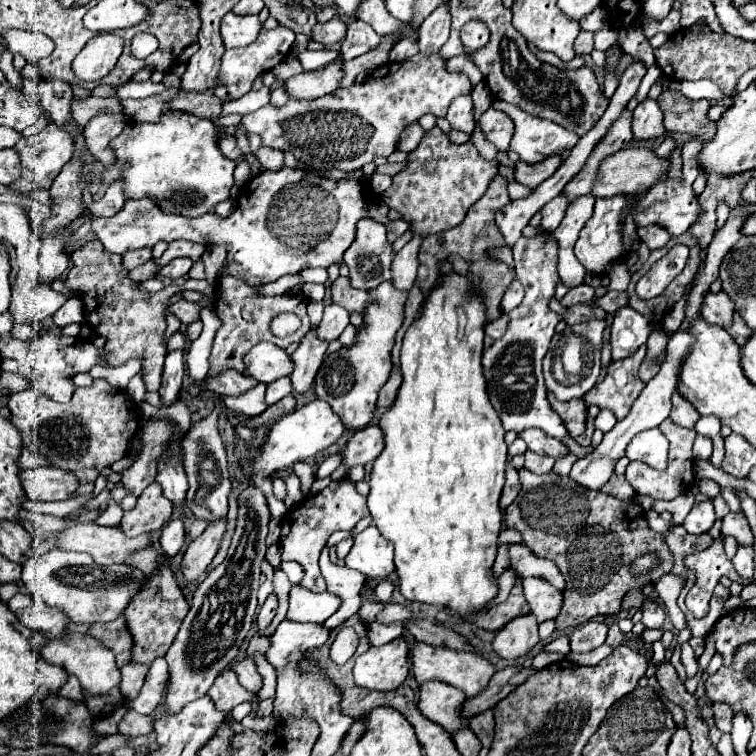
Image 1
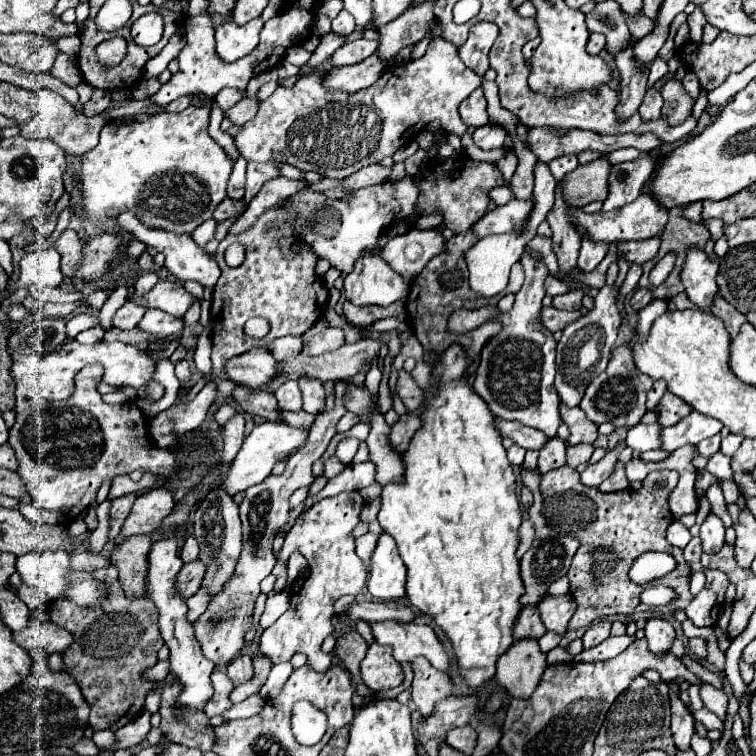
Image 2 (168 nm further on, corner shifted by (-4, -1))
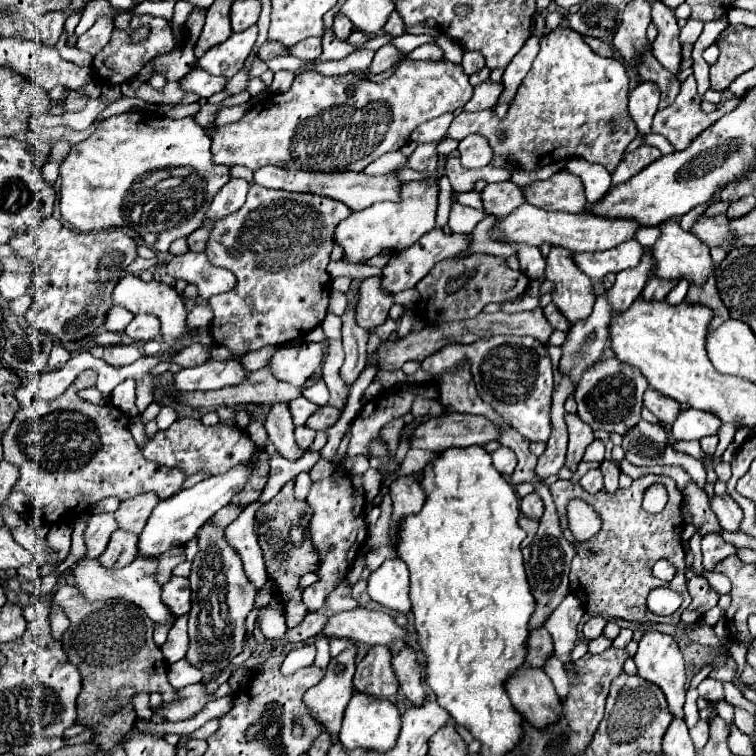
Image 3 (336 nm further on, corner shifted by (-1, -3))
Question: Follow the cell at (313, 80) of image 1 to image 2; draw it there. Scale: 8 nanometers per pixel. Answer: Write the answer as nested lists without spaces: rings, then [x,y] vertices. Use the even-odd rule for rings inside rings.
[[[375,52],[359,64],[331,70],[325,78],[325,86],[335,90],[345,90],[345,92],[359,92],[363,88],[373,86],[383,74],[383,70],[385,70],[385,64]]]

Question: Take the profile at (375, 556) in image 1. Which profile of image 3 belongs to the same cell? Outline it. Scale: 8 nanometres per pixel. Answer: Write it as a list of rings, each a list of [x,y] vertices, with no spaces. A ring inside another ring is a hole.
[[[400,558],[384,560],[380,568],[372,572],[368,578],[368,596],[384,604],[386,608],[408,612],[410,610],[410,598],[408,598],[408,568]]]

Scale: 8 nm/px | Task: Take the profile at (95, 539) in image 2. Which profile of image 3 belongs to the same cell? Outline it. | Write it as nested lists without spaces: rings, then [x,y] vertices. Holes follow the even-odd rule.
[[[74,584],[60,586],[52,598],[52,604],[58,604],[70,620],[70,628],[62,638],[62,648],[68,660],[78,666],[82,674],[82,692],[76,700],[78,724],[96,730],[94,742],[102,750],[110,752],[126,738],[126,734],[132,732],[136,722],[136,710],[132,704],[126,704],[126,708],[120,708],[110,716],[102,712],[102,704],[106,704],[106,700],[110,700],[118,688],[134,688],[136,694],[160,692],[164,704],[176,700],[176,690],[166,680],[168,664],[164,662],[162,652],[152,638],[154,622],[142,612],[142,608],[130,604],[128,600],[106,600],[102,604],[86,602]],[[122,632],[128,634],[128,642]]]

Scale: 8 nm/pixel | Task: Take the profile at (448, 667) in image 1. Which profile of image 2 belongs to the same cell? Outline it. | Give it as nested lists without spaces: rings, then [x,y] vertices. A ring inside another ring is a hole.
[[[387,620],[387,622],[371,622],[371,630],[379,644],[387,644],[393,648],[393,656],[397,662],[409,664],[411,658],[425,656],[437,670],[447,670],[449,666],[447,654],[429,626]]]

